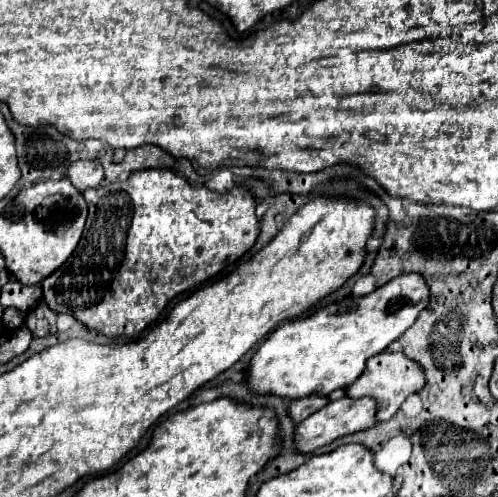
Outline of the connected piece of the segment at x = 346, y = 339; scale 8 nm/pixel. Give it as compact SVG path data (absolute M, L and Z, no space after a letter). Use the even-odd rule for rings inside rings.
M404 273L388 281L386 285L374 289L364 297L346 297L342 301L330 303L316 309L306 317L296 317L282 323L276 331L258 347L248 363L248 375L244 377L248 389L258 395L276 395L284 399L302 399L308 395L328 395L334 389L344 389L352 385L370 357L382 353L392 341L396 341L418 317L418 313L428 305L428 285L418 273Z

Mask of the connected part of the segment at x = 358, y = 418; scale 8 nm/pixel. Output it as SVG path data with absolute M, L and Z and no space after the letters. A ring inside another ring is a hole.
M342 397L338 401L332 401L326 407L322 407L320 411L312 413L308 419L296 423L296 429L294 429L296 451L298 453L310 453L310 451L314 451L318 447L330 445L334 439L340 439L344 435L368 429L368 427L372 427L372 425L378 423L374 415L376 415L376 401L374 399L368 399L368 397L362 397L362 399Z

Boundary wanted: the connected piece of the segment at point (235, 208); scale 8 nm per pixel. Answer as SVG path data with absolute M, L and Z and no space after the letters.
M146 169L146 171L134 171L126 183L110 183L106 187L94 187L84 191L84 199L88 203L88 219L86 219L86 227L82 233L82 239L78 243L78 247L74 249L74 253L70 255L70 259L60 265L52 275L48 275L40 285L44 291L44 303L56 311L56 313L70 313L74 315L82 325L86 325L88 329L98 331L100 335L106 337L136 337L140 335L150 323L154 323L158 319L158 315L162 313L162 309L180 293L184 293L190 287L198 287L200 283L204 283L206 279L214 277L216 273L220 273L226 265L236 263L256 241L258 233L260 233L260 225L258 225L258 217L256 217L256 199L252 197L250 191L246 191L244 187L234 187L230 193L220 195L214 193L206 187L194 187L190 185L186 179L178 177L172 171L166 169Z

